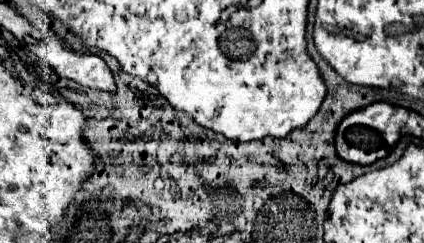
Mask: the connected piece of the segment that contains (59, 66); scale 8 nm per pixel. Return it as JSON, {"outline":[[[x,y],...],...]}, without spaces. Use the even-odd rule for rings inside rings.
{"outline":[[[63,50],[65,56],[61,56],[57,62],[53,62],[59,78],[69,78],[77,84],[97,88],[97,90],[109,90],[115,92],[115,80],[107,64],[93,54],[77,54],[73,50]]]}

